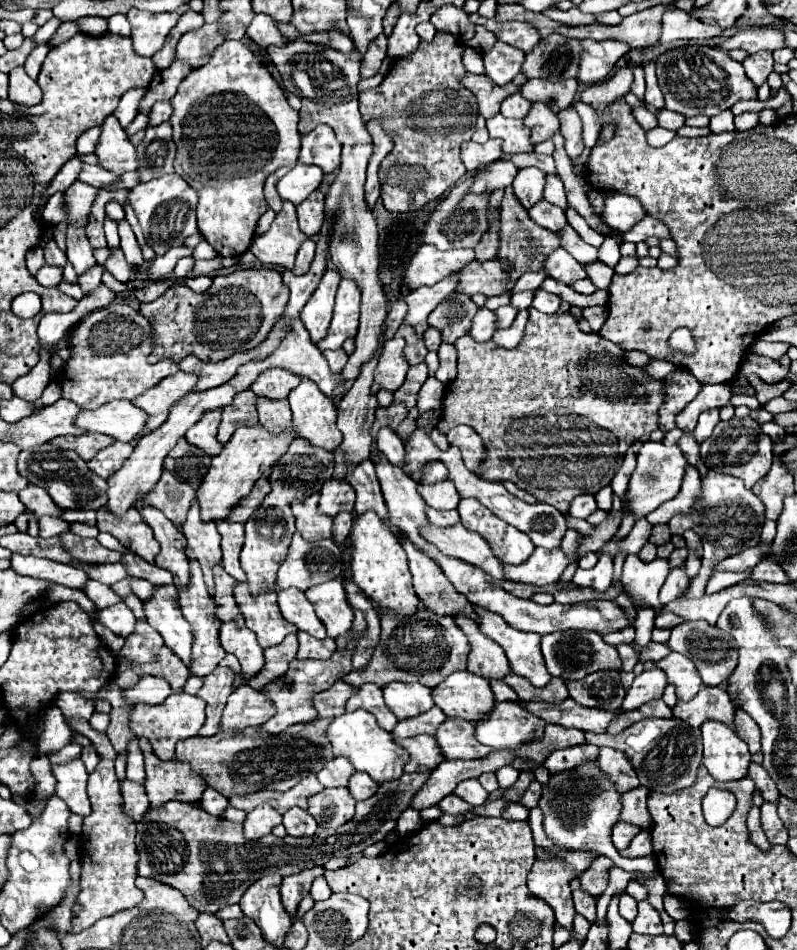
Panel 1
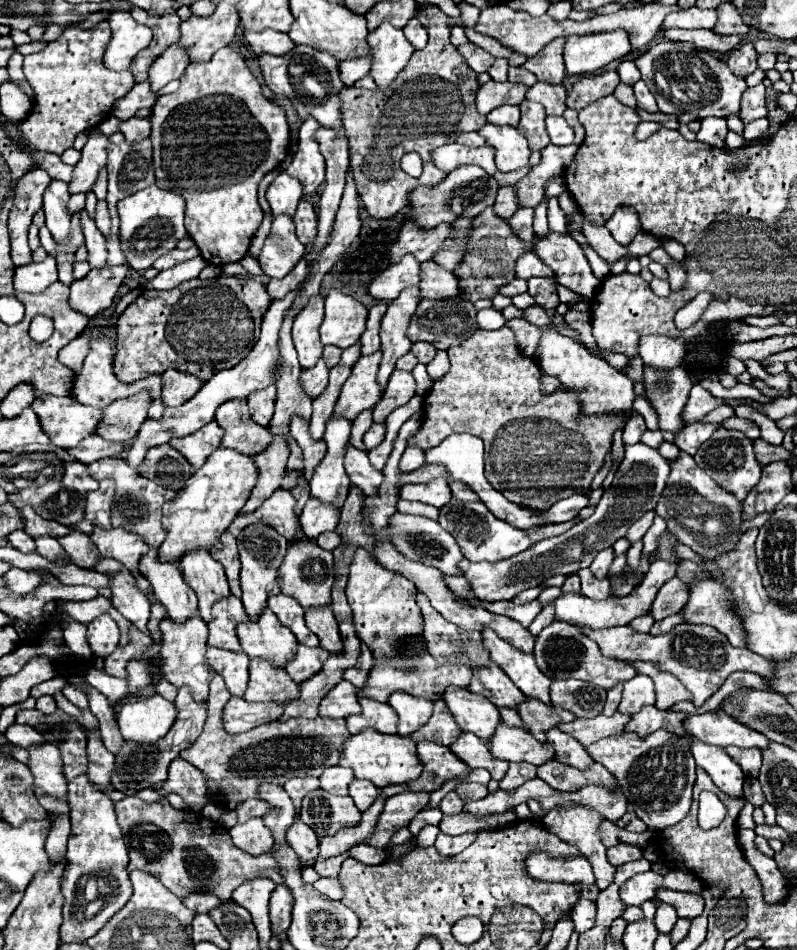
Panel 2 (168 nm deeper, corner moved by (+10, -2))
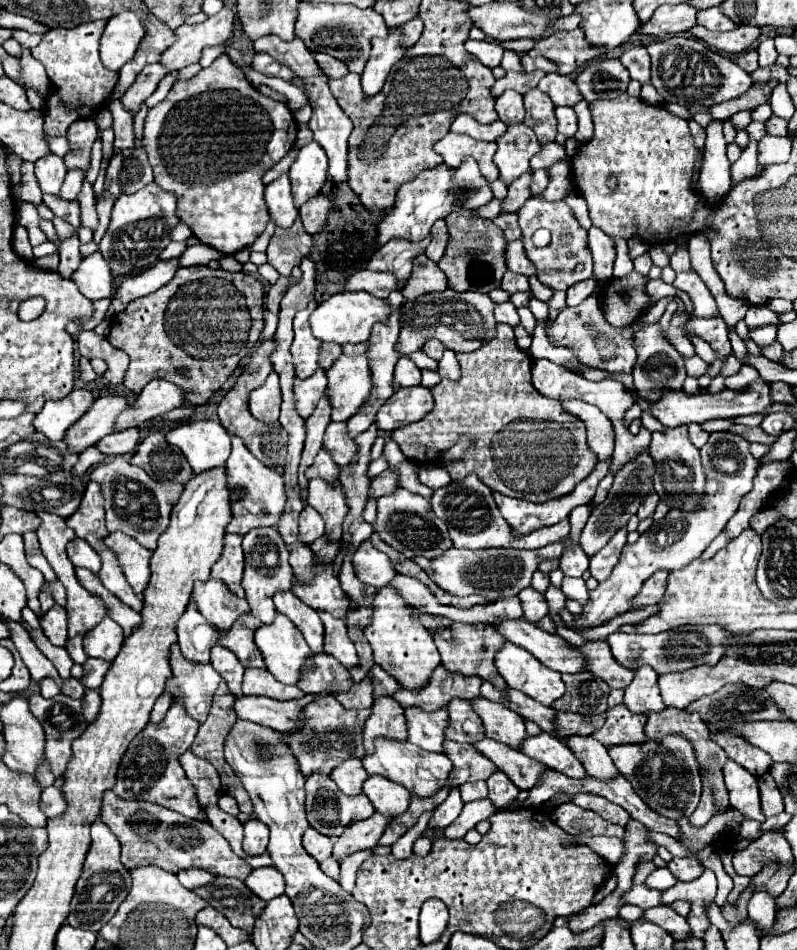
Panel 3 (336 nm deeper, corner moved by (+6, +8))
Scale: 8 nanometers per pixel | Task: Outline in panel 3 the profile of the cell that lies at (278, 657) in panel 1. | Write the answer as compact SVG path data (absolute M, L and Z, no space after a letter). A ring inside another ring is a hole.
M256 668L246 670L242 692L246 696L268 696L274 700L296 700L304 696L304 692L298 686L286 686L278 682L268 670Z

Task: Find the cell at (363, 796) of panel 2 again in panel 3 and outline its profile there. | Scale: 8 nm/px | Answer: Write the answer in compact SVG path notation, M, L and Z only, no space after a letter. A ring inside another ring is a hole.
M370 776L364 782L364 794L372 800L374 808L380 814L386 814L390 818L404 814L410 804L410 794L404 790L404 786L388 782L388 778L380 776Z

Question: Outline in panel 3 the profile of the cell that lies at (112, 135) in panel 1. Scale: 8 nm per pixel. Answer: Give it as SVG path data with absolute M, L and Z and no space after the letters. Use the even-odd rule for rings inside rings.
M70 170L64 178L64 184L62 184L58 196L68 202L76 200L76 194L80 192L80 186L82 186L82 178L84 178L84 174L80 174L80 170Z

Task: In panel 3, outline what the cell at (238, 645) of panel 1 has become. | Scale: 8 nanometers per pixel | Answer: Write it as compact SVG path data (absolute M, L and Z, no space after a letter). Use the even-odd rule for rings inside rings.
M214 646L212 648L212 658L210 658L214 670L226 680L230 692L240 698L242 696L242 676L244 668L240 666L238 658L224 646Z

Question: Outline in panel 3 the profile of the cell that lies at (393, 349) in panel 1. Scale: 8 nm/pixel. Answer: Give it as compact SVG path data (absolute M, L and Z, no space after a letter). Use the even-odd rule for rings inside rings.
M340 356L328 370L328 400L332 406L332 420L348 420L366 402L372 378L368 370L368 358Z

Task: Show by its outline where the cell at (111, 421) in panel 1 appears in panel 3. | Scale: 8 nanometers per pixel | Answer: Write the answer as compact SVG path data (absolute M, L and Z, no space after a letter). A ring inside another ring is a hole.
M74 390L62 400L48 400L42 412L36 414L34 428L50 440L62 440L66 430L80 420L92 402L94 396L88 390Z

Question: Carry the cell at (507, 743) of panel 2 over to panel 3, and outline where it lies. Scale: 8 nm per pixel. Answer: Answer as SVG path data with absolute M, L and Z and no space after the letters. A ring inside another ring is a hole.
M542 732L540 736L528 736L524 740L522 752L528 754L530 758L542 762L544 766L548 766L550 770L556 770L568 778L586 778L586 770L580 764L580 760L572 754L570 748L566 748L566 744L546 732Z

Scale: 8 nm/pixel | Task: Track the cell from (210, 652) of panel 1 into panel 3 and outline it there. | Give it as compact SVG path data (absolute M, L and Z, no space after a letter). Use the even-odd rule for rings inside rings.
M178 644L170 650L170 668L172 678L166 682L164 692L172 696L172 700L182 700L186 712L196 720L204 722L210 710L210 700L214 690L220 684L220 674L212 670L212 664L208 666L194 666L188 662L182 654Z

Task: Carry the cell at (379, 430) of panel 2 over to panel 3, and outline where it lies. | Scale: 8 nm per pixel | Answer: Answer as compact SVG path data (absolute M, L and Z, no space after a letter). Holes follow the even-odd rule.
M423 386L400 388L378 410L376 426L384 432L392 432L406 423L422 419L428 412L432 412L432 408L434 408L434 402L429 389Z

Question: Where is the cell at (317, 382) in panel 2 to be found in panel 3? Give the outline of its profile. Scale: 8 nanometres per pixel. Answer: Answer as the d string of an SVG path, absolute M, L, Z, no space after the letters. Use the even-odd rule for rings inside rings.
M318 368L310 378L306 380L294 380L294 404L296 404L296 412L300 418L308 418L312 416L318 400L324 396L326 390L326 374L322 368Z

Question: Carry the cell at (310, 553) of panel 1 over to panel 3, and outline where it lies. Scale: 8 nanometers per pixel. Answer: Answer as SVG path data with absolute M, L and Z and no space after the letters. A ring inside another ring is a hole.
M332 564L320 568L314 566L314 580L312 584L300 584L294 582L292 592L310 608L330 612L336 618L346 618L346 614L354 608L350 604L350 598L342 590L338 578L332 574Z

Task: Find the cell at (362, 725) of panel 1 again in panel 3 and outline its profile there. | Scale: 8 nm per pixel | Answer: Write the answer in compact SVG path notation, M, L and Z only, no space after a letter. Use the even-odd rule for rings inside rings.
M386 738L376 740L376 750L372 756L364 756L364 768L368 774L380 774L392 782L402 784L406 790L416 794L418 798L432 798L440 788L444 788L448 774L452 772L452 762L444 754L426 752L410 742L390 742Z

